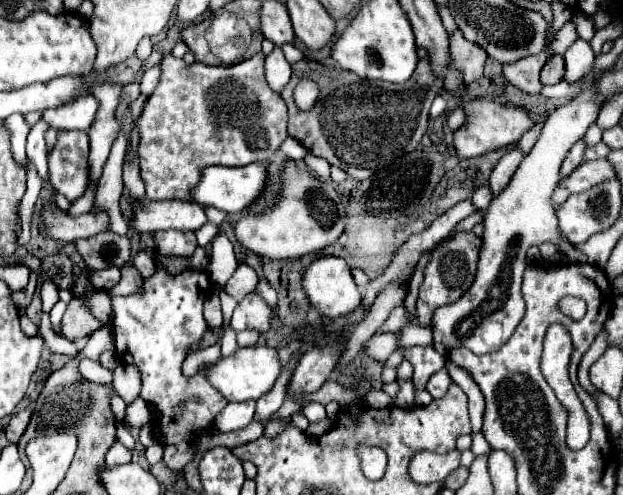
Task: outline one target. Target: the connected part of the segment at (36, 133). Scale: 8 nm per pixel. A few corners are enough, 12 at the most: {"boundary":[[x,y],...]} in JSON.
{"boundary":[[43,119],[31,127],[27,157],[39,175],[47,177],[45,131],[51,125]]}

